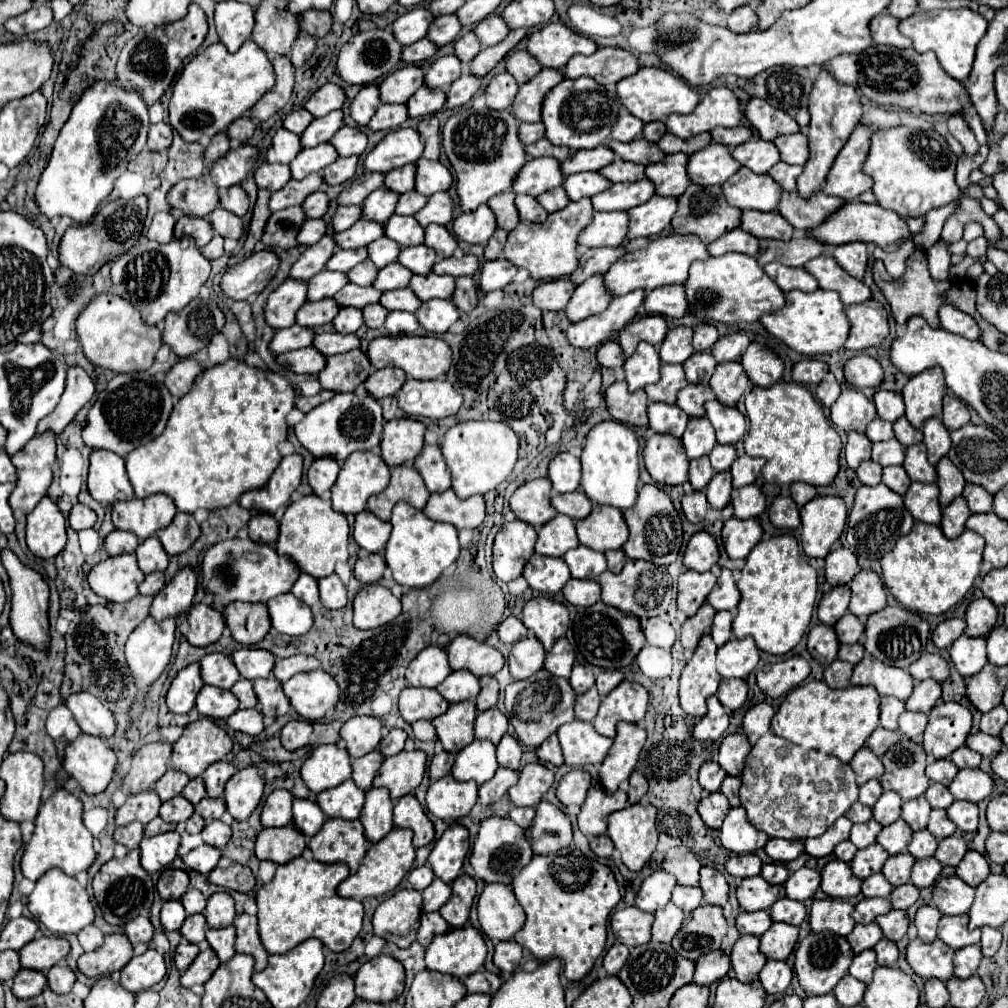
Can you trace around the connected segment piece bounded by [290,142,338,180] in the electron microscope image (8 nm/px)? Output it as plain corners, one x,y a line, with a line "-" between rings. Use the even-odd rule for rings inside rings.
324,142
316,148
304,148
304,152
300,152
292,162
290,162
290,170
292,170
292,178
302,180
304,176
312,174
312,172
322,172
328,164
332,164
338,158
338,152
332,148
330,142

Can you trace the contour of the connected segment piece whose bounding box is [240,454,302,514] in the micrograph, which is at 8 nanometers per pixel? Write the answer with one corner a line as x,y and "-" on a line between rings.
284,456
278,468
272,472
270,480
262,488
248,490
240,496
240,506
256,508
258,512
274,514
276,508
290,502
290,494
298,488
302,478
302,456

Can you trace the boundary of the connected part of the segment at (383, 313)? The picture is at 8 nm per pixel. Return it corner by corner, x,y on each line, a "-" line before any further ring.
370,304
362,312
364,312
364,324
368,328
382,328
388,316
388,310
382,304

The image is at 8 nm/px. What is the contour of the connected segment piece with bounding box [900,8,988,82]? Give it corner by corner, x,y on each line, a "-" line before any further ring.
970,8
958,10
930,10
930,12
916,12
910,18
900,22
900,32
914,42
918,52
934,50
942,68
956,80
964,82
972,70
974,50
976,44
988,30
988,20

